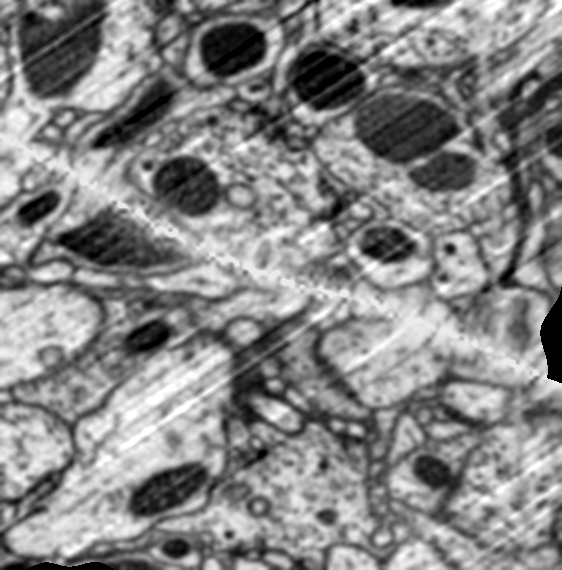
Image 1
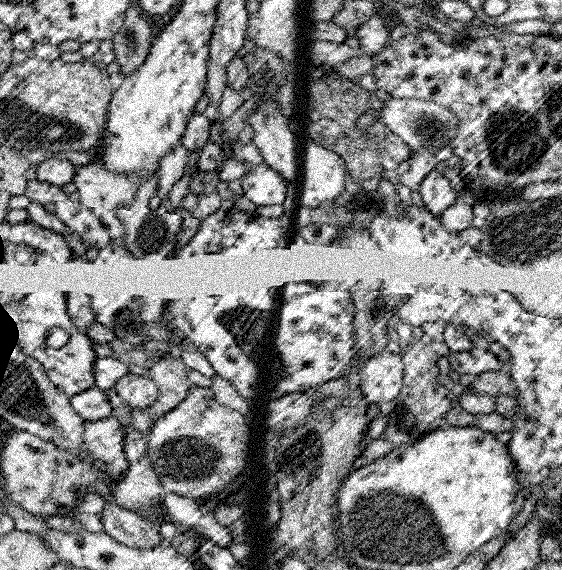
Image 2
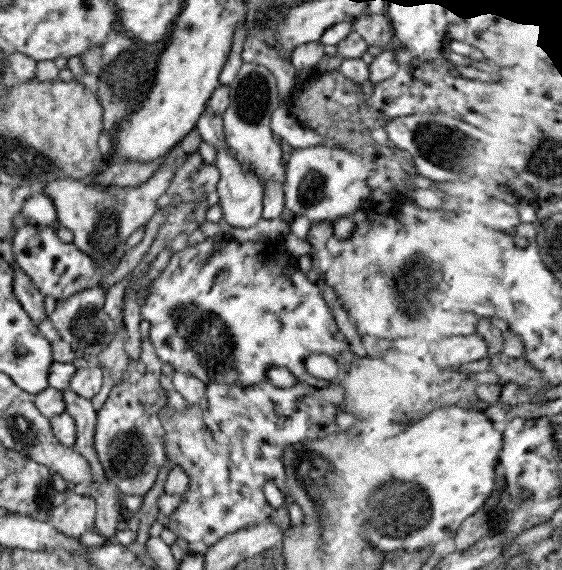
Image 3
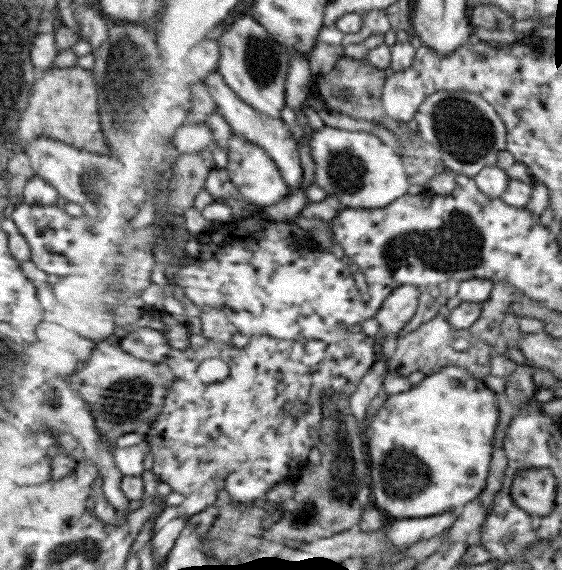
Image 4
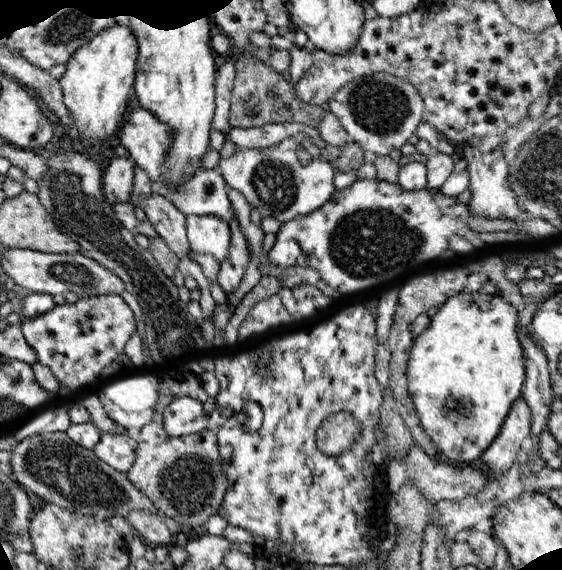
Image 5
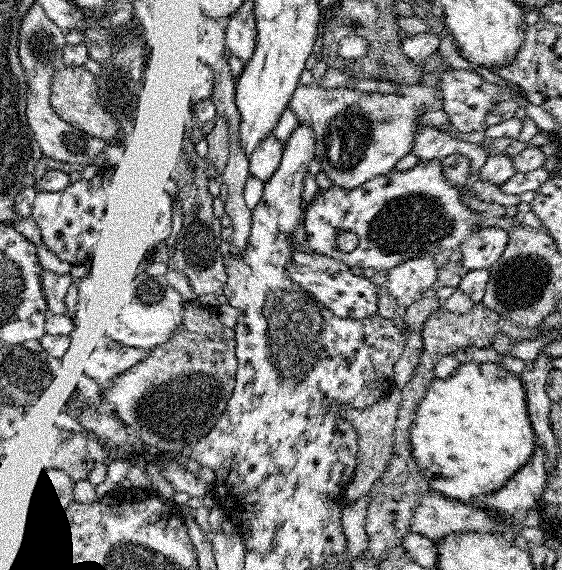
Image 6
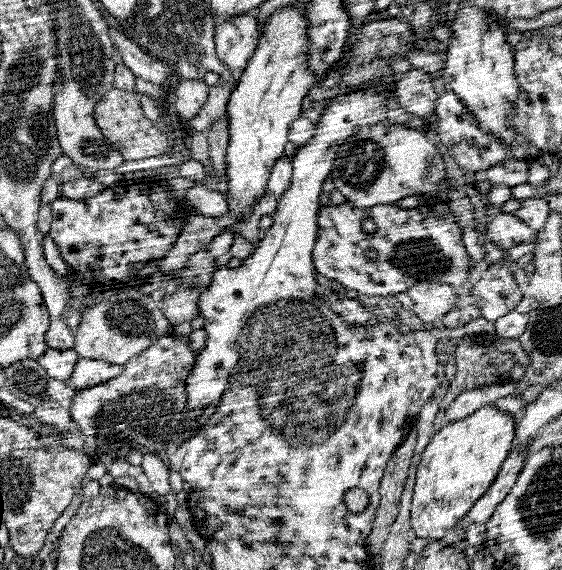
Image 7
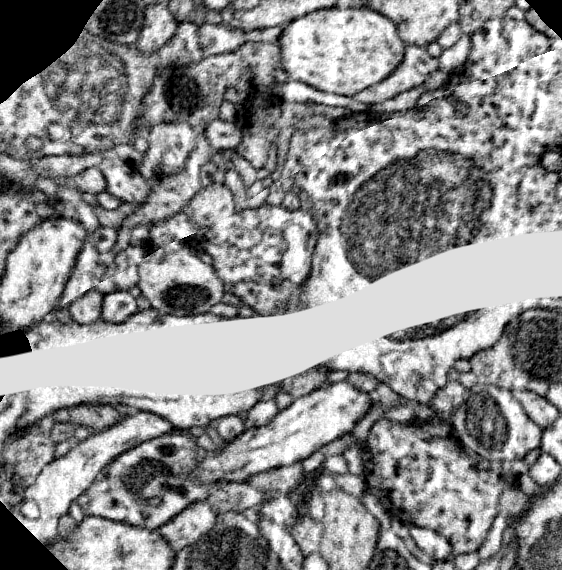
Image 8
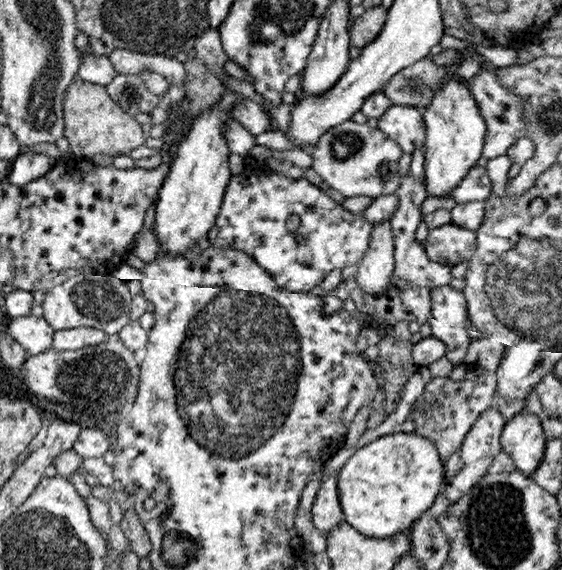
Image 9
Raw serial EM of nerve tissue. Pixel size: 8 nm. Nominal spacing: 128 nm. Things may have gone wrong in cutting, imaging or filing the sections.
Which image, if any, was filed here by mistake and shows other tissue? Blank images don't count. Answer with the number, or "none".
1

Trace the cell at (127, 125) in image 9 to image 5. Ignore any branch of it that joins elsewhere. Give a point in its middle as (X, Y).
(23, 222)

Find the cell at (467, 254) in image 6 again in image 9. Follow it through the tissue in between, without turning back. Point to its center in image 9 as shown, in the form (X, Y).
(448, 307)

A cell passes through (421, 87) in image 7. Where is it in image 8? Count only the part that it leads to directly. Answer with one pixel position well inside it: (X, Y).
(117, 307)

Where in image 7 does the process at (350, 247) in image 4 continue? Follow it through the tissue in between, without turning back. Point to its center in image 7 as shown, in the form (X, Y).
(417, 246)

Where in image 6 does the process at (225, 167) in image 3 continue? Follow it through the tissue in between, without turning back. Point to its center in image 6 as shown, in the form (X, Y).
(262, 163)

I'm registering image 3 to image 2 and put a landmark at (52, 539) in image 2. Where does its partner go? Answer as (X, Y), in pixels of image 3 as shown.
(21, 533)

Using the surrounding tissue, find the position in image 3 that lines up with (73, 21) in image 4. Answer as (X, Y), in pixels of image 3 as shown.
(65, 38)

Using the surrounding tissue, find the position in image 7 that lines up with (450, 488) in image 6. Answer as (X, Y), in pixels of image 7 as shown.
(432, 531)

